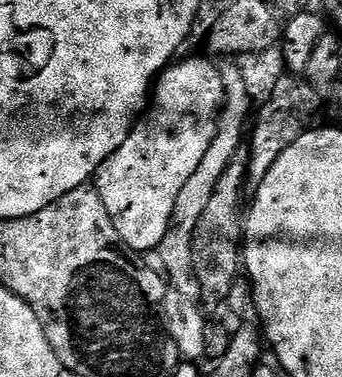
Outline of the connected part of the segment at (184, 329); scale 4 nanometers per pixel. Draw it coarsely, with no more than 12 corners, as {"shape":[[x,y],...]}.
{"shape":[[211,140],[157,247],[165,327],[182,359],[205,358],[195,224],[243,142]]}

